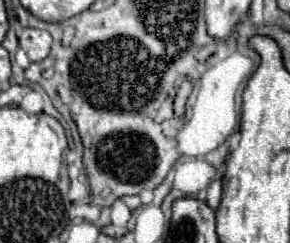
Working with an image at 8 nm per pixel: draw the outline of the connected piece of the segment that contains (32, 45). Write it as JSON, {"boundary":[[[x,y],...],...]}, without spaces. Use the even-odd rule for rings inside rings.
{"boundary":[[[26,27],[18,33],[18,39],[20,39],[20,47],[26,51],[30,61],[42,61],[48,57],[52,47],[52,37],[48,31]]]}

